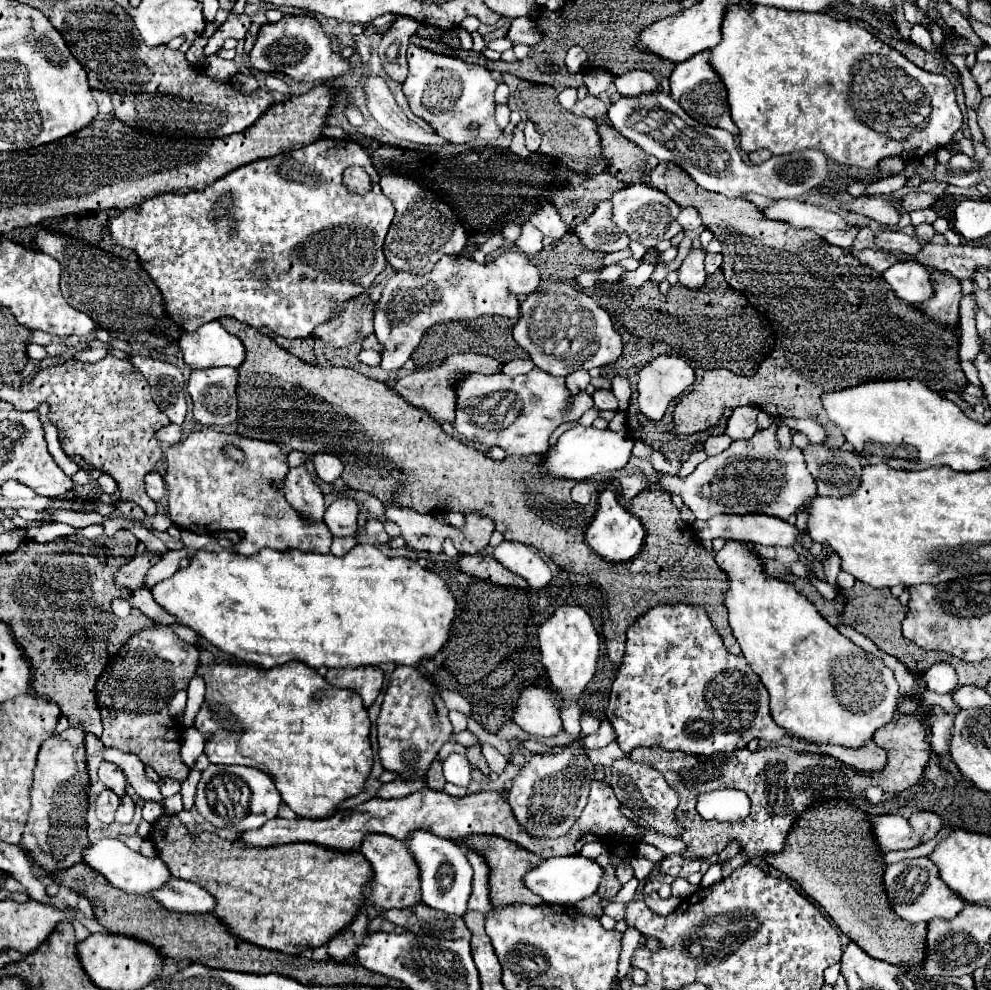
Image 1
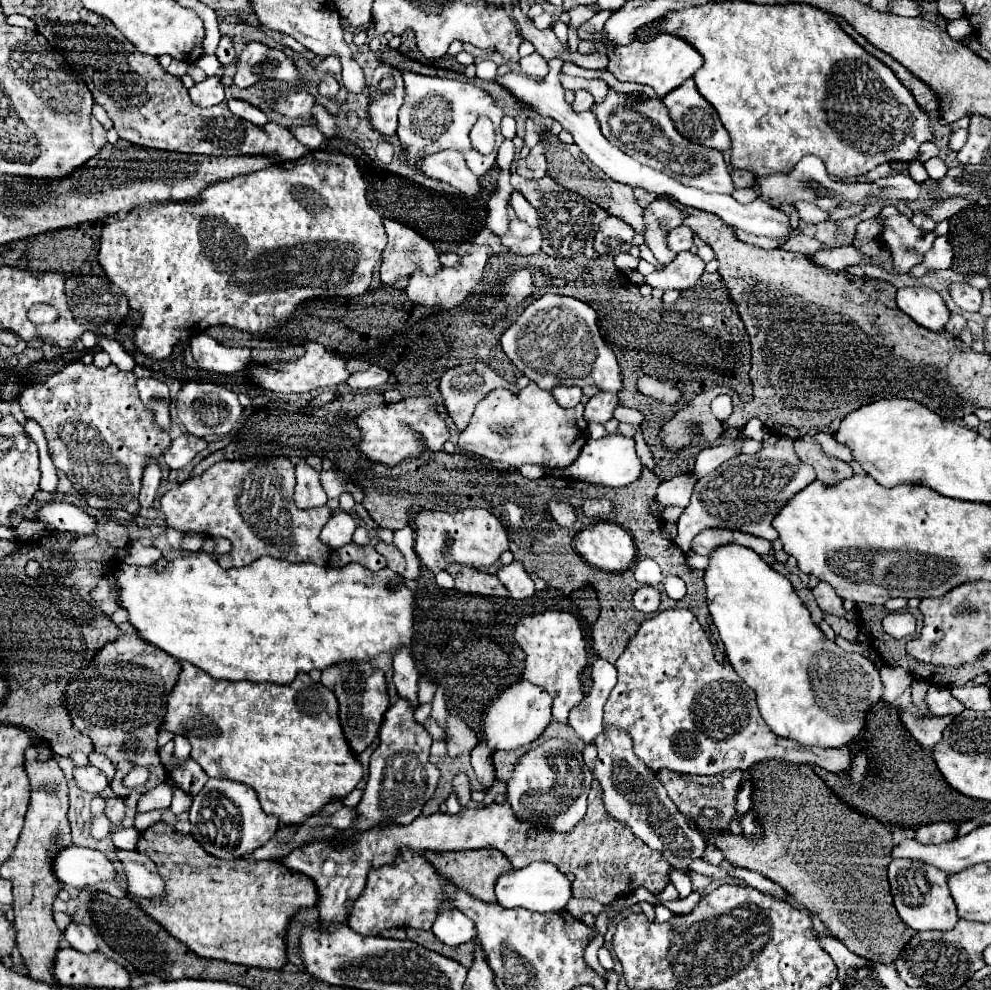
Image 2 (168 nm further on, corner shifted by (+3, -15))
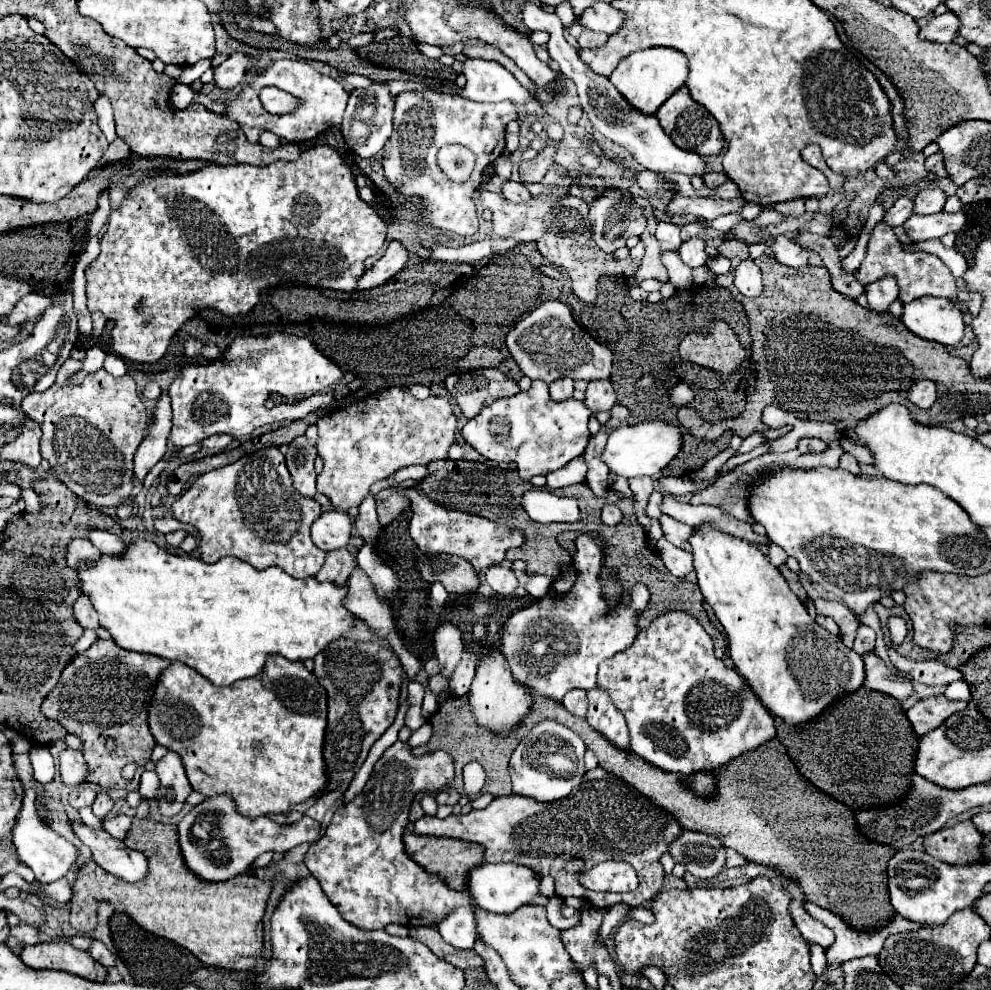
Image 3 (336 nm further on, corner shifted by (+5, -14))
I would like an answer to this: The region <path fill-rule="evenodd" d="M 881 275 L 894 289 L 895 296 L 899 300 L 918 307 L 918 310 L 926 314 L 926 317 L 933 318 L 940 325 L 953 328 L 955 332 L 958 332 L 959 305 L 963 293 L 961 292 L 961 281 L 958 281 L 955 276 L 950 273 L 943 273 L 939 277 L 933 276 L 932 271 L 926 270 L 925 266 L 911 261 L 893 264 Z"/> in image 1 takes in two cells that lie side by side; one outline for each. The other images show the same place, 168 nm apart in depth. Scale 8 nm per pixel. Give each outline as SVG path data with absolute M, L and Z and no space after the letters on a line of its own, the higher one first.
M898 262L881 275L894 289L895 296L911 306L919 307L934 294L932 271L916 262Z
M943 273L936 277L932 275L934 294L930 300L918 307L926 317L933 318L940 325L953 328L955 332L959 329L959 305L962 298L961 286L958 279Z

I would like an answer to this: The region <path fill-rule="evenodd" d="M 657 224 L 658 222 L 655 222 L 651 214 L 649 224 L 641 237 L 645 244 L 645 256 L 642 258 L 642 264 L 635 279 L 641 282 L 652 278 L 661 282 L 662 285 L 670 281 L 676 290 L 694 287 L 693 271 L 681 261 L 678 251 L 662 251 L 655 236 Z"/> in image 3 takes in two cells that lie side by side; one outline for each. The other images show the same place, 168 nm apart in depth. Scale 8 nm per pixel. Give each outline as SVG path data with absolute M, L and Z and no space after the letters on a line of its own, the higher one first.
M651 214L649 224L647 224L644 234L641 237L642 242L645 244L645 256L642 258L642 264L635 275L635 279L641 282L652 278L664 285L670 281L670 278L668 270L662 262L662 248L655 236L657 224L658 222L655 222L655 218Z
M663 251L662 262L669 273L669 278L676 290L694 287L693 271L678 256L678 251Z

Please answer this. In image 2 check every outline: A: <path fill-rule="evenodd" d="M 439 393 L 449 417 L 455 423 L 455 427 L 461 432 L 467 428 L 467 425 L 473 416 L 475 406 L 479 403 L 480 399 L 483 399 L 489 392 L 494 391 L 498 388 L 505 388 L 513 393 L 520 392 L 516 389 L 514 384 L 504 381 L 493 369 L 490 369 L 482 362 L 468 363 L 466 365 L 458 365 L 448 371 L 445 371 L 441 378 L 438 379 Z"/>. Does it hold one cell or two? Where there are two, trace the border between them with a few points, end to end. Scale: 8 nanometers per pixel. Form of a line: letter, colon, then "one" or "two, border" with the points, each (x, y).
A: one

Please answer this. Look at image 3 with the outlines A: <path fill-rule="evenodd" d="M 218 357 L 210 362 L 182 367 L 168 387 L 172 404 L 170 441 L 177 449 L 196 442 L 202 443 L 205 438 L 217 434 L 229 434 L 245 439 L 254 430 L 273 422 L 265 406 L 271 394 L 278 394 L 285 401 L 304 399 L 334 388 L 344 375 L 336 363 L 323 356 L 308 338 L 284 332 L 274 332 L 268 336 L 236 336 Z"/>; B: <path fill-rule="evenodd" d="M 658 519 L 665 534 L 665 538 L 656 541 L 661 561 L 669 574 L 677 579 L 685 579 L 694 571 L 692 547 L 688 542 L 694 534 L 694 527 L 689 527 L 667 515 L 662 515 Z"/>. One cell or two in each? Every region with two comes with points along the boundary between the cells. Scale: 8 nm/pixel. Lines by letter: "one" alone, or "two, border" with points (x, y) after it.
A: one
B: two, border (664, 538), (677, 547), (691, 552)

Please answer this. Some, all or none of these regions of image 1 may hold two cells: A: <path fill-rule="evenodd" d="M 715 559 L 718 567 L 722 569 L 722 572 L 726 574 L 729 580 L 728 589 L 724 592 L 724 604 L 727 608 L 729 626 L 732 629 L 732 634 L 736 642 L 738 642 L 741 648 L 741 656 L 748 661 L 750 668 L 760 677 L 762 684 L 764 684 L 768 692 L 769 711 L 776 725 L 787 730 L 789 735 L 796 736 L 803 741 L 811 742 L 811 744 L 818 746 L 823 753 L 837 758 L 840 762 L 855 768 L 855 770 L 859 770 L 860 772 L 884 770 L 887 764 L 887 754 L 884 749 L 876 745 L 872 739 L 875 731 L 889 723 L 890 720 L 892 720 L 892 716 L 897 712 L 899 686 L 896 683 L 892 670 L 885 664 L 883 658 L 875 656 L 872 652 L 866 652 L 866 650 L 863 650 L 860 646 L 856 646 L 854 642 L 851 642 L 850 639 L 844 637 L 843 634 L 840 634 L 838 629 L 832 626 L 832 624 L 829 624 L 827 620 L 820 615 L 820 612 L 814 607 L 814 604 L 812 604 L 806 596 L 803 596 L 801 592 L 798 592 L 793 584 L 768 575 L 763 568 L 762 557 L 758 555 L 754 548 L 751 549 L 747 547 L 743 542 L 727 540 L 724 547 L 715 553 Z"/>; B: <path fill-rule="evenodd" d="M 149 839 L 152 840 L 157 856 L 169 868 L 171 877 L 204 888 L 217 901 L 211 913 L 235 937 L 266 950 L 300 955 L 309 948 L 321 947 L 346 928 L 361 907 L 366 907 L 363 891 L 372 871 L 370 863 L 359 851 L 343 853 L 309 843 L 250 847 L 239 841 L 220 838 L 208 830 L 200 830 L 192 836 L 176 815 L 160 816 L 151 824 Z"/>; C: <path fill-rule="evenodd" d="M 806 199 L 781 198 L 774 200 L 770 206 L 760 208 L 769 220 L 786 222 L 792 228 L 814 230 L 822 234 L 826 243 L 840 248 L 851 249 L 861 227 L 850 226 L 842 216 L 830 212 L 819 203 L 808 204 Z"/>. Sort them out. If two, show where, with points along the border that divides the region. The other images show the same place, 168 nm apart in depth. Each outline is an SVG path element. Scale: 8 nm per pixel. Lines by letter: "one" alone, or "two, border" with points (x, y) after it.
A: two, border (871, 740), (857, 749), (836, 743), (827, 744), (810, 741)
B: one
C: two, border (849, 226), (831, 229), (822, 234)

